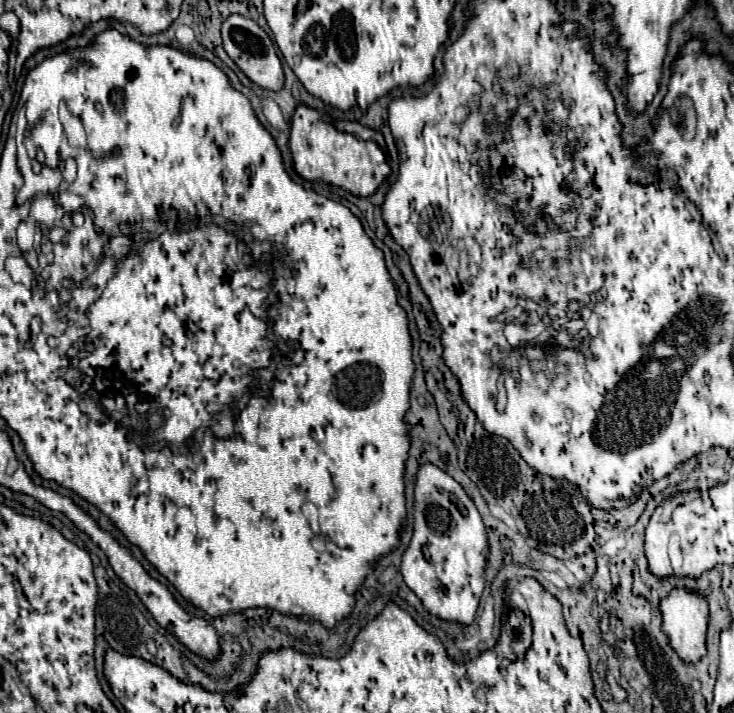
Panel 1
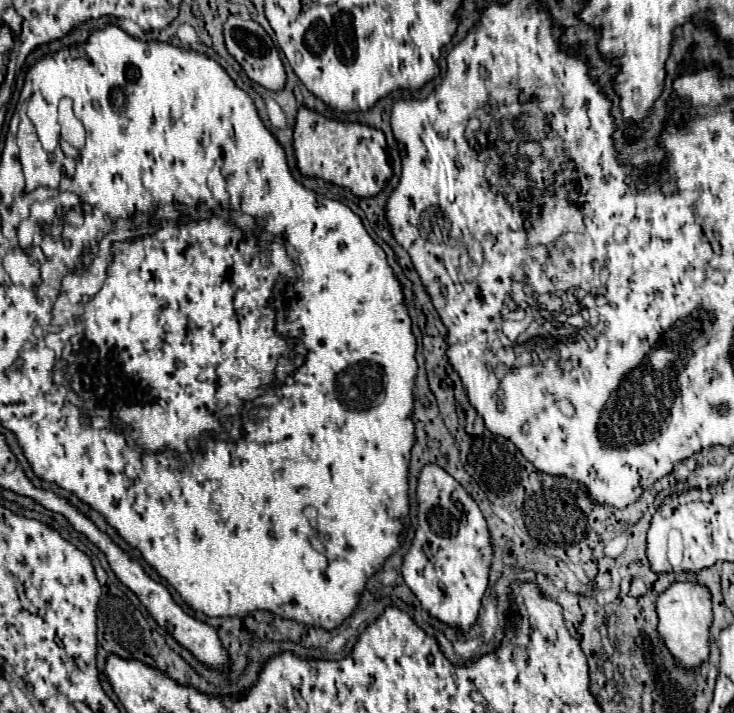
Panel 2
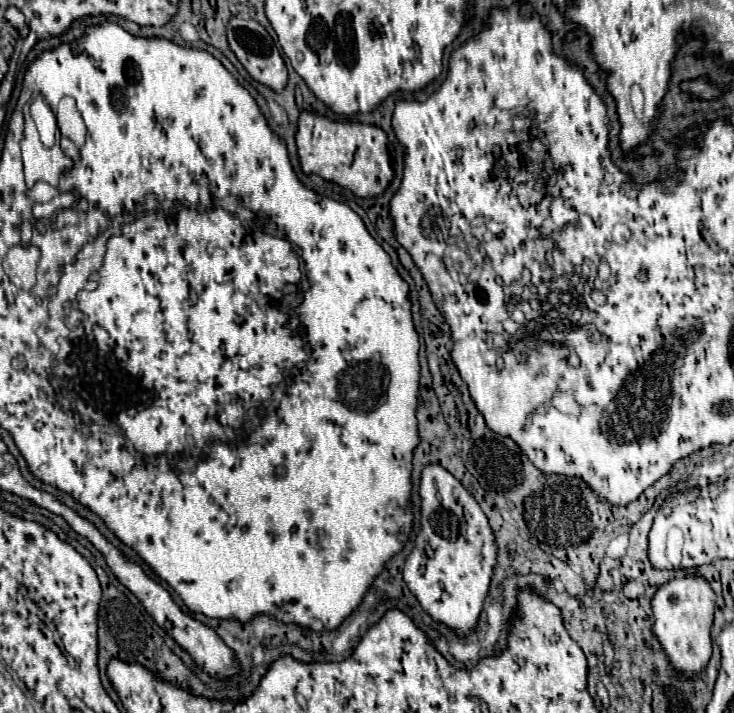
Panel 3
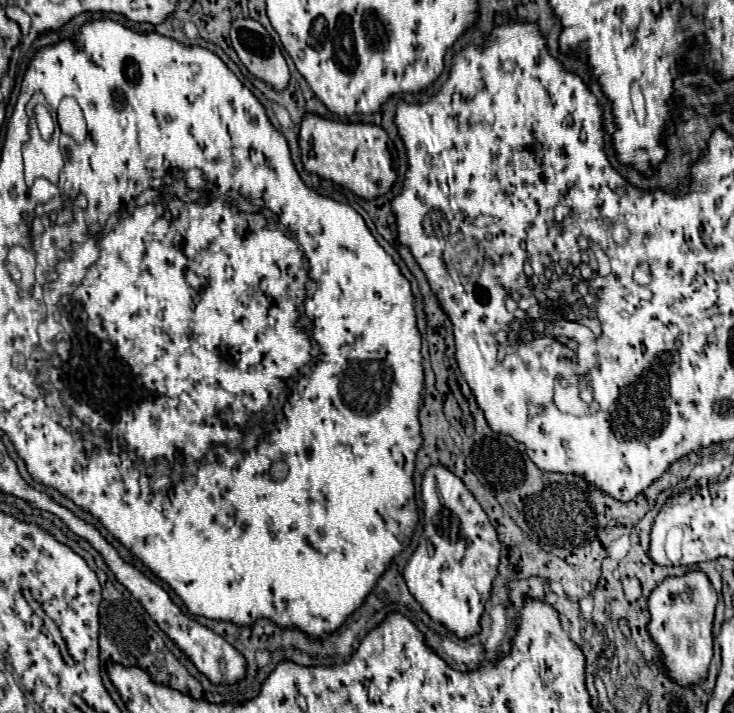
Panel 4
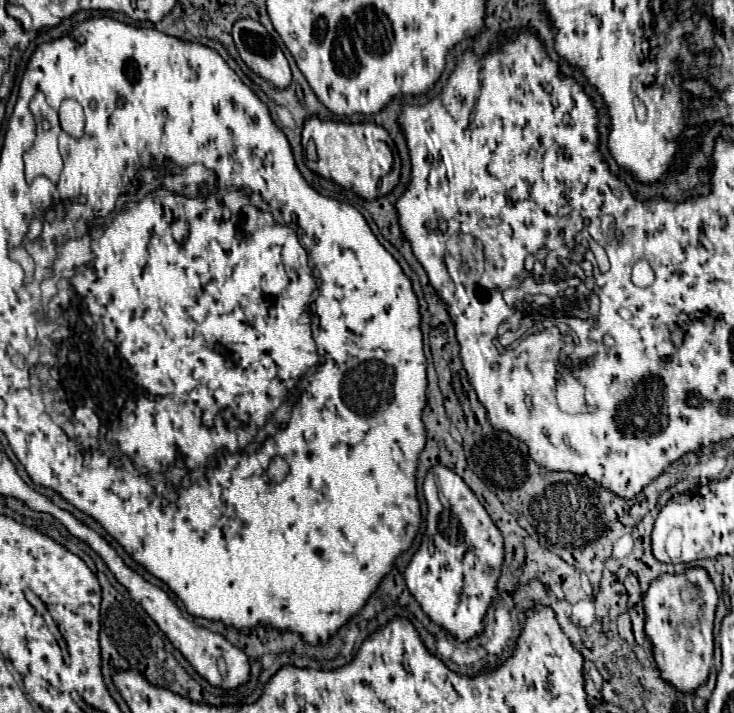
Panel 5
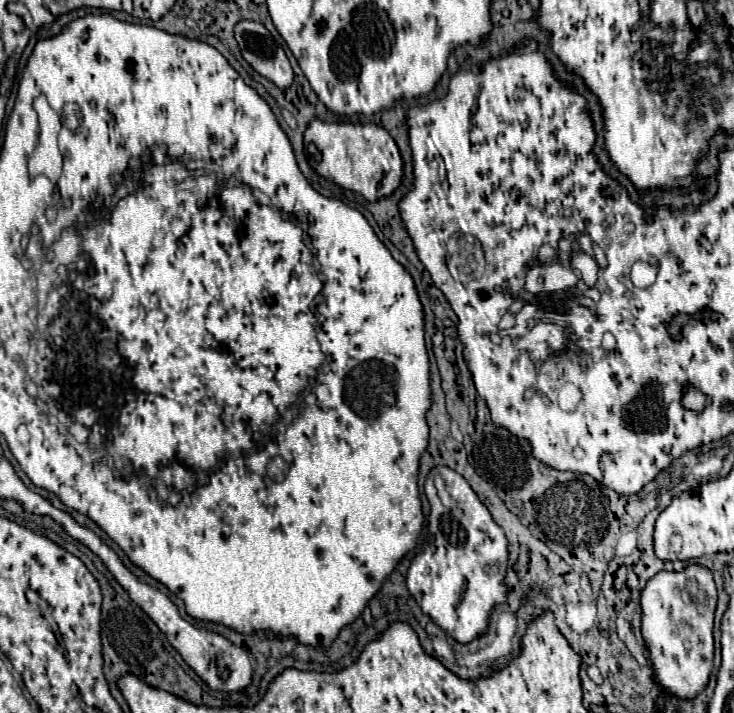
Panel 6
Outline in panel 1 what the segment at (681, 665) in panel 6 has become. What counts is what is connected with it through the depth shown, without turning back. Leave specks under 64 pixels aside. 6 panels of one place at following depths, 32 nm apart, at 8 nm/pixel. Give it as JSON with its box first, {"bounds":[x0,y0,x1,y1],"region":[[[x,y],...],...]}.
{"bounds":[660,590,708,662],"region":[[[672,590],[668,598],[660,602],[662,612],[662,630],[670,638],[670,646],[684,662],[694,662],[706,654],[706,624],[708,624],[708,604],[702,604],[702,596],[688,590]]]}

